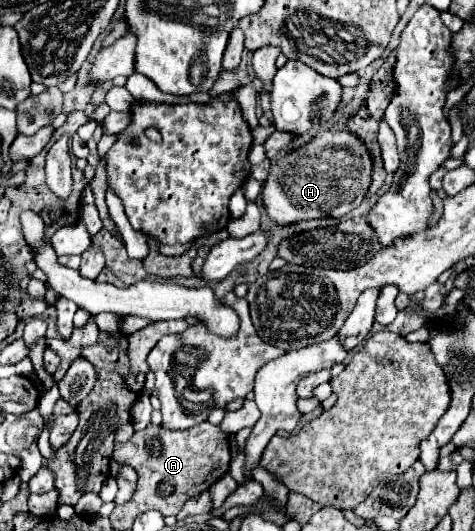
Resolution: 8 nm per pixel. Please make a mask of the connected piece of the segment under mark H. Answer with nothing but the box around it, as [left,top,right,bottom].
[262,131,372,227]

